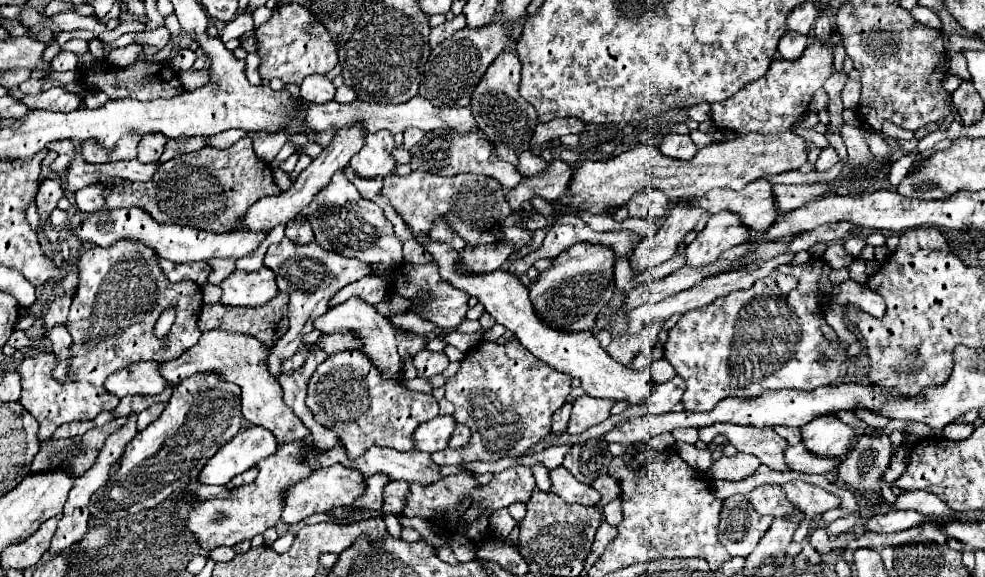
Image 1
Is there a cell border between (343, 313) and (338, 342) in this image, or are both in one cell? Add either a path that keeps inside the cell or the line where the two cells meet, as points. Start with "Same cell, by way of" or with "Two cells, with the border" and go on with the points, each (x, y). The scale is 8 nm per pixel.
Two cells, with the border (324, 334), (333, 334), (336, 332), (351, 332), (362, 341), (363, 352)

